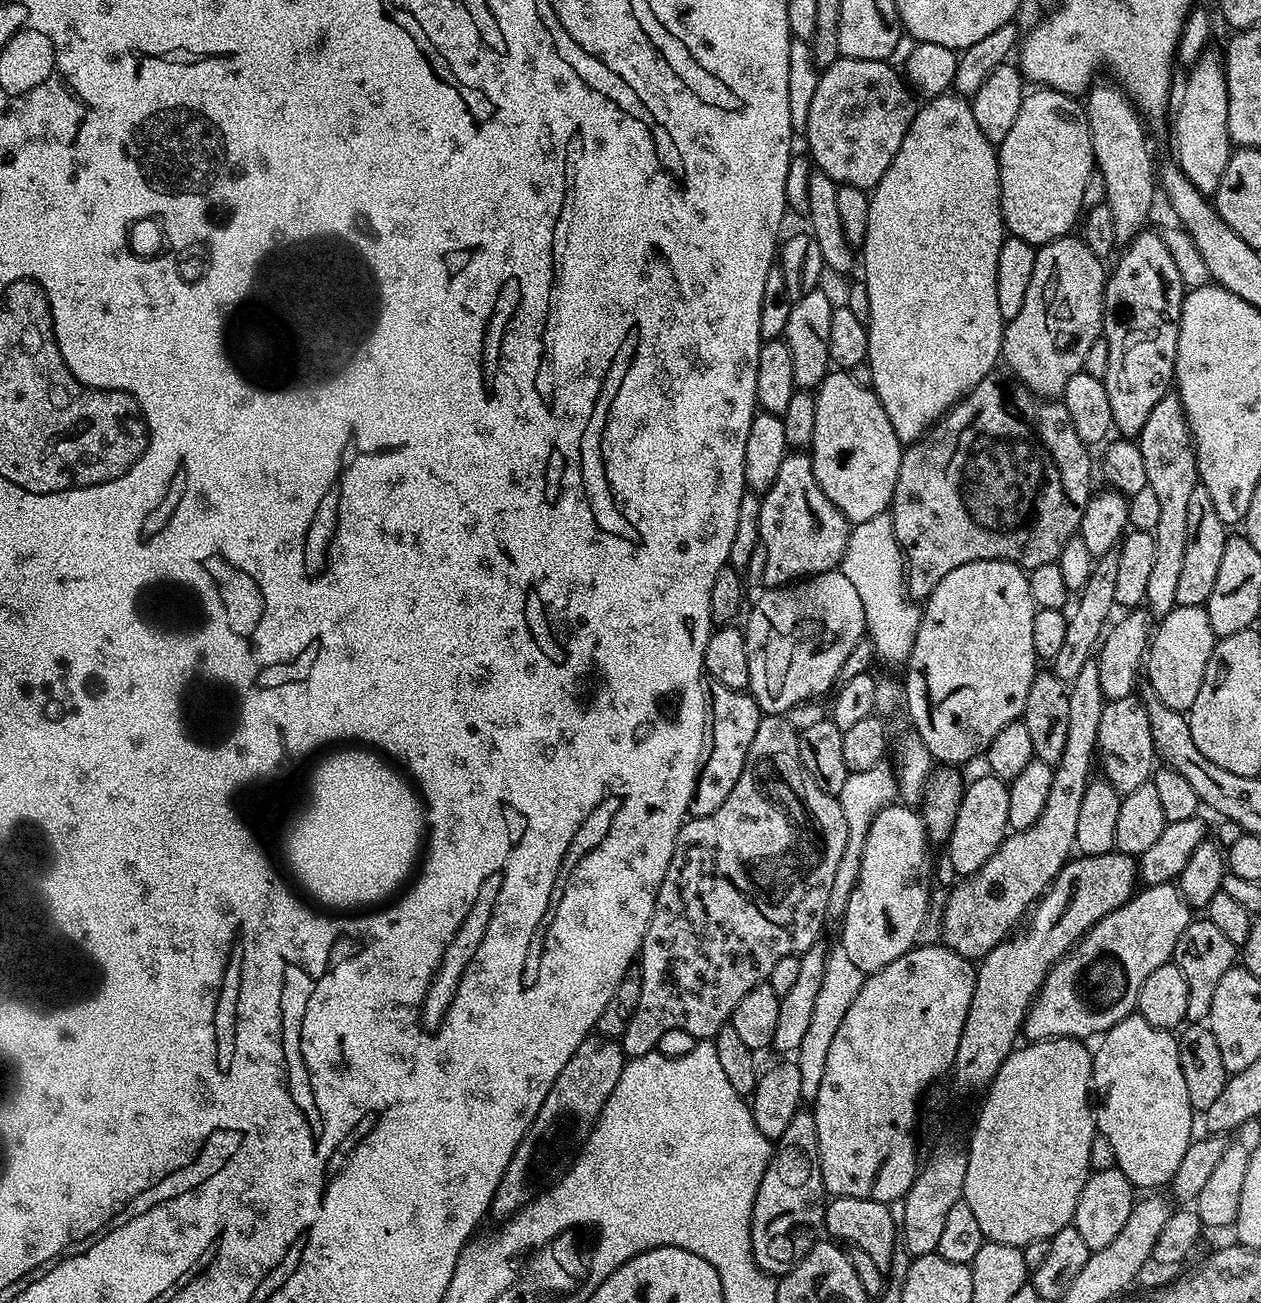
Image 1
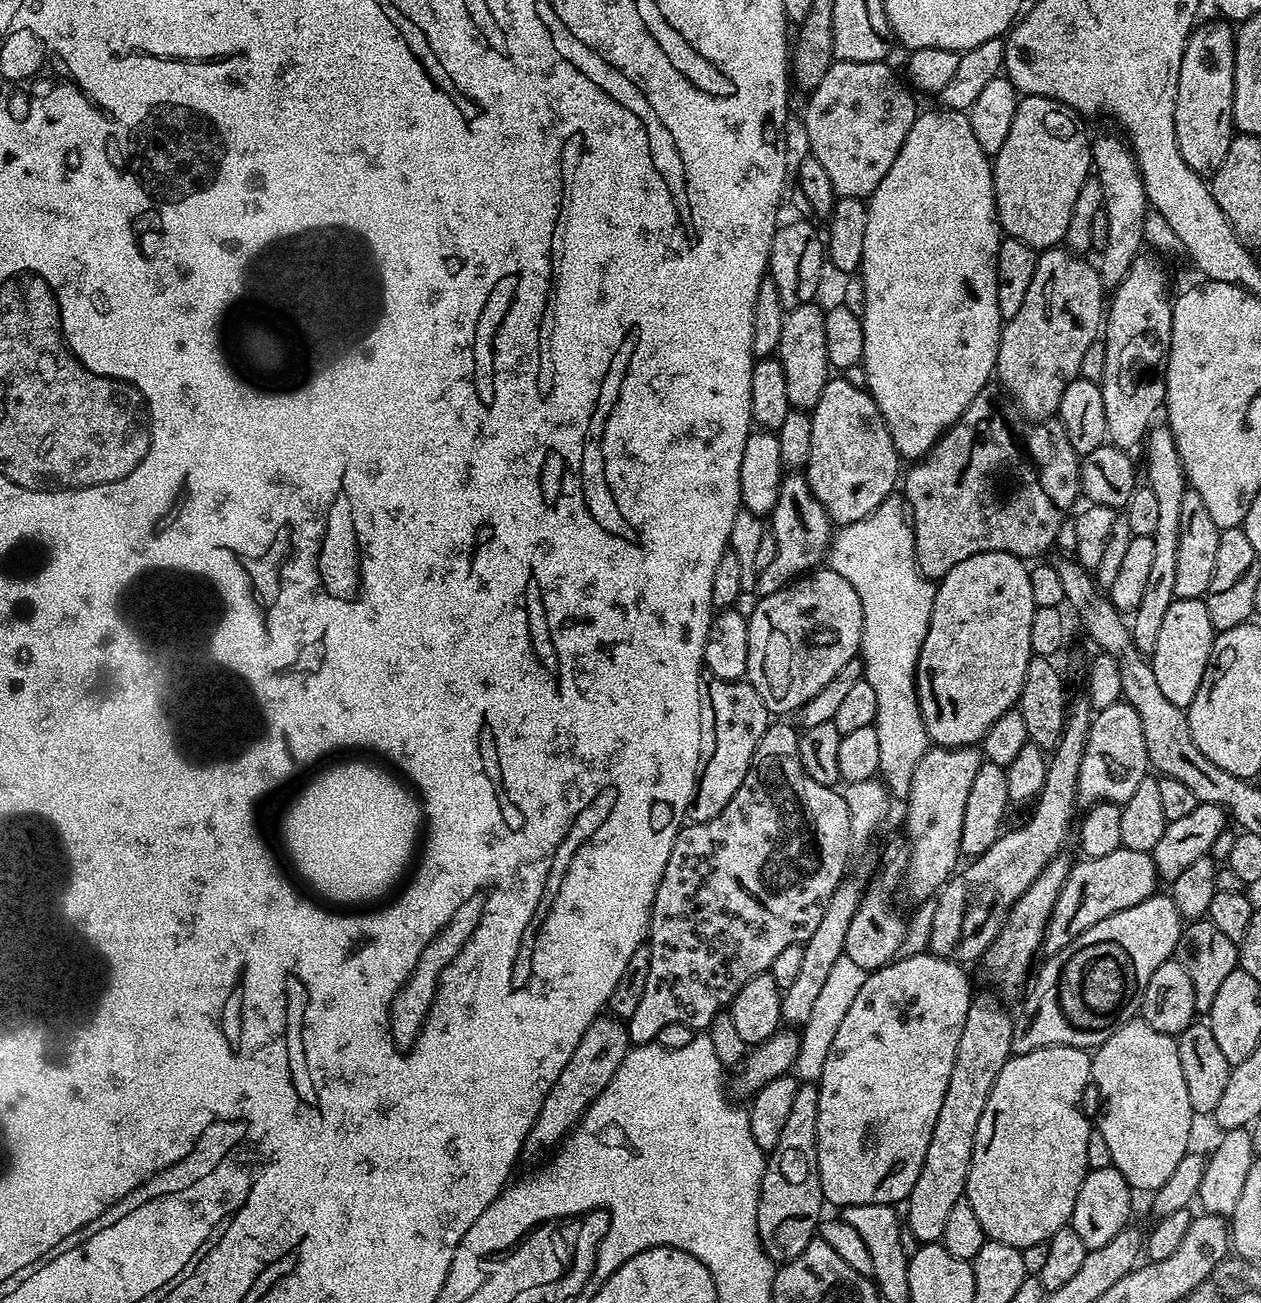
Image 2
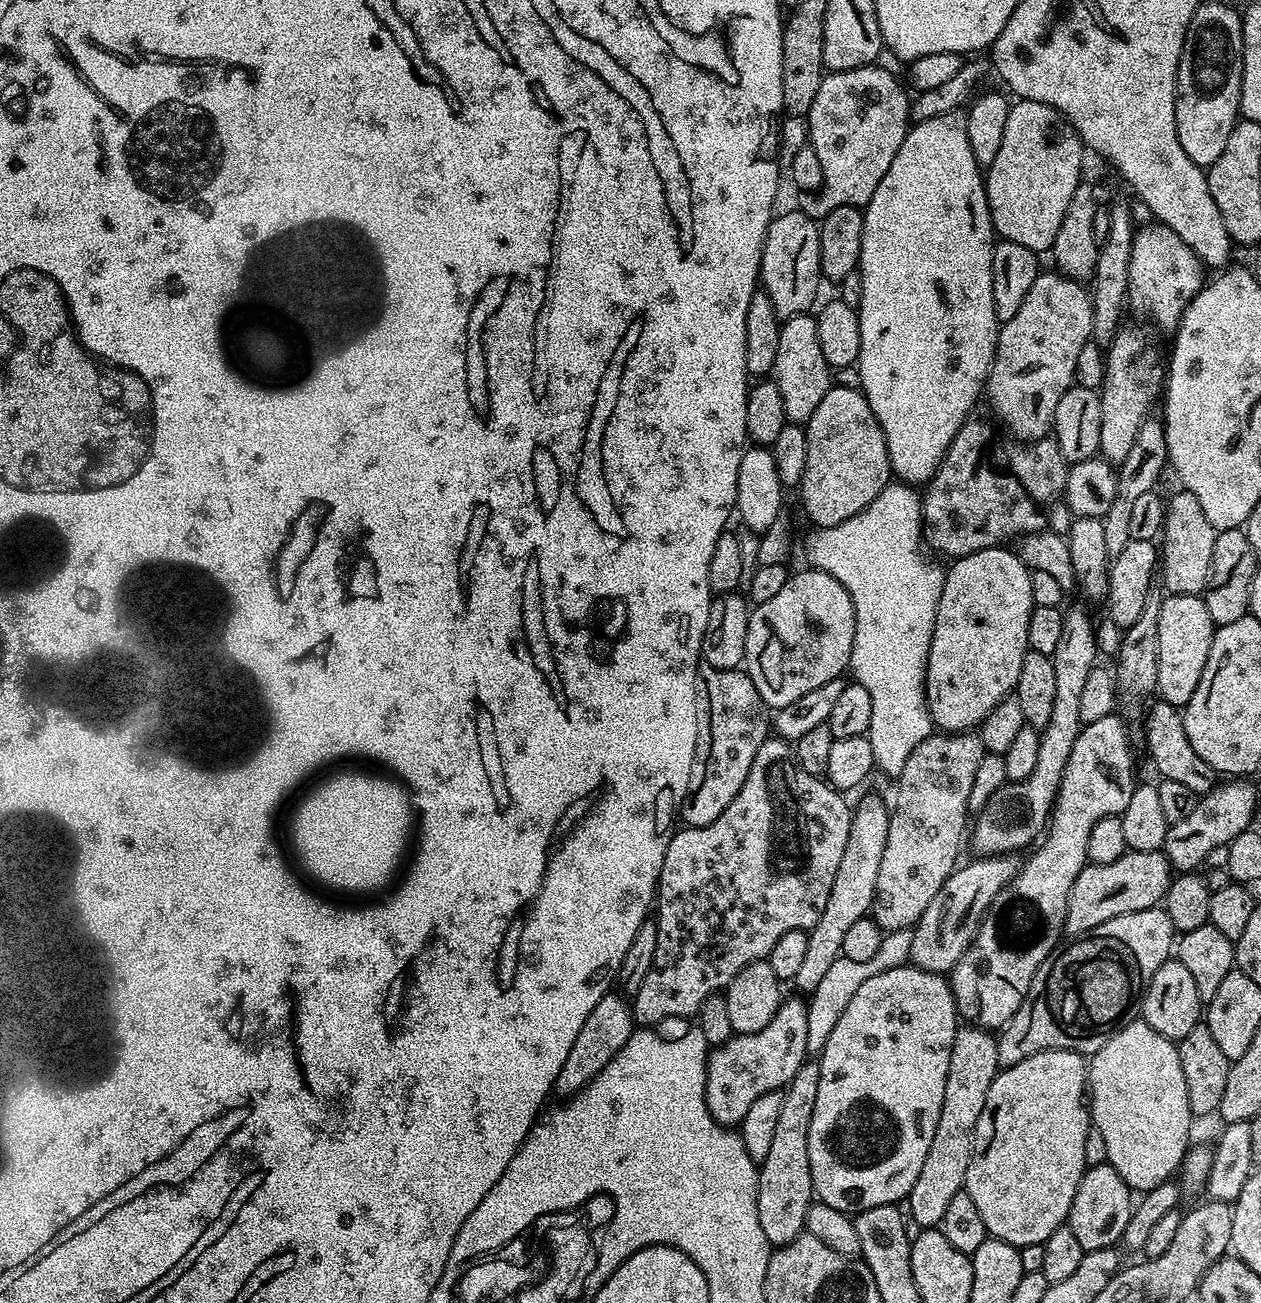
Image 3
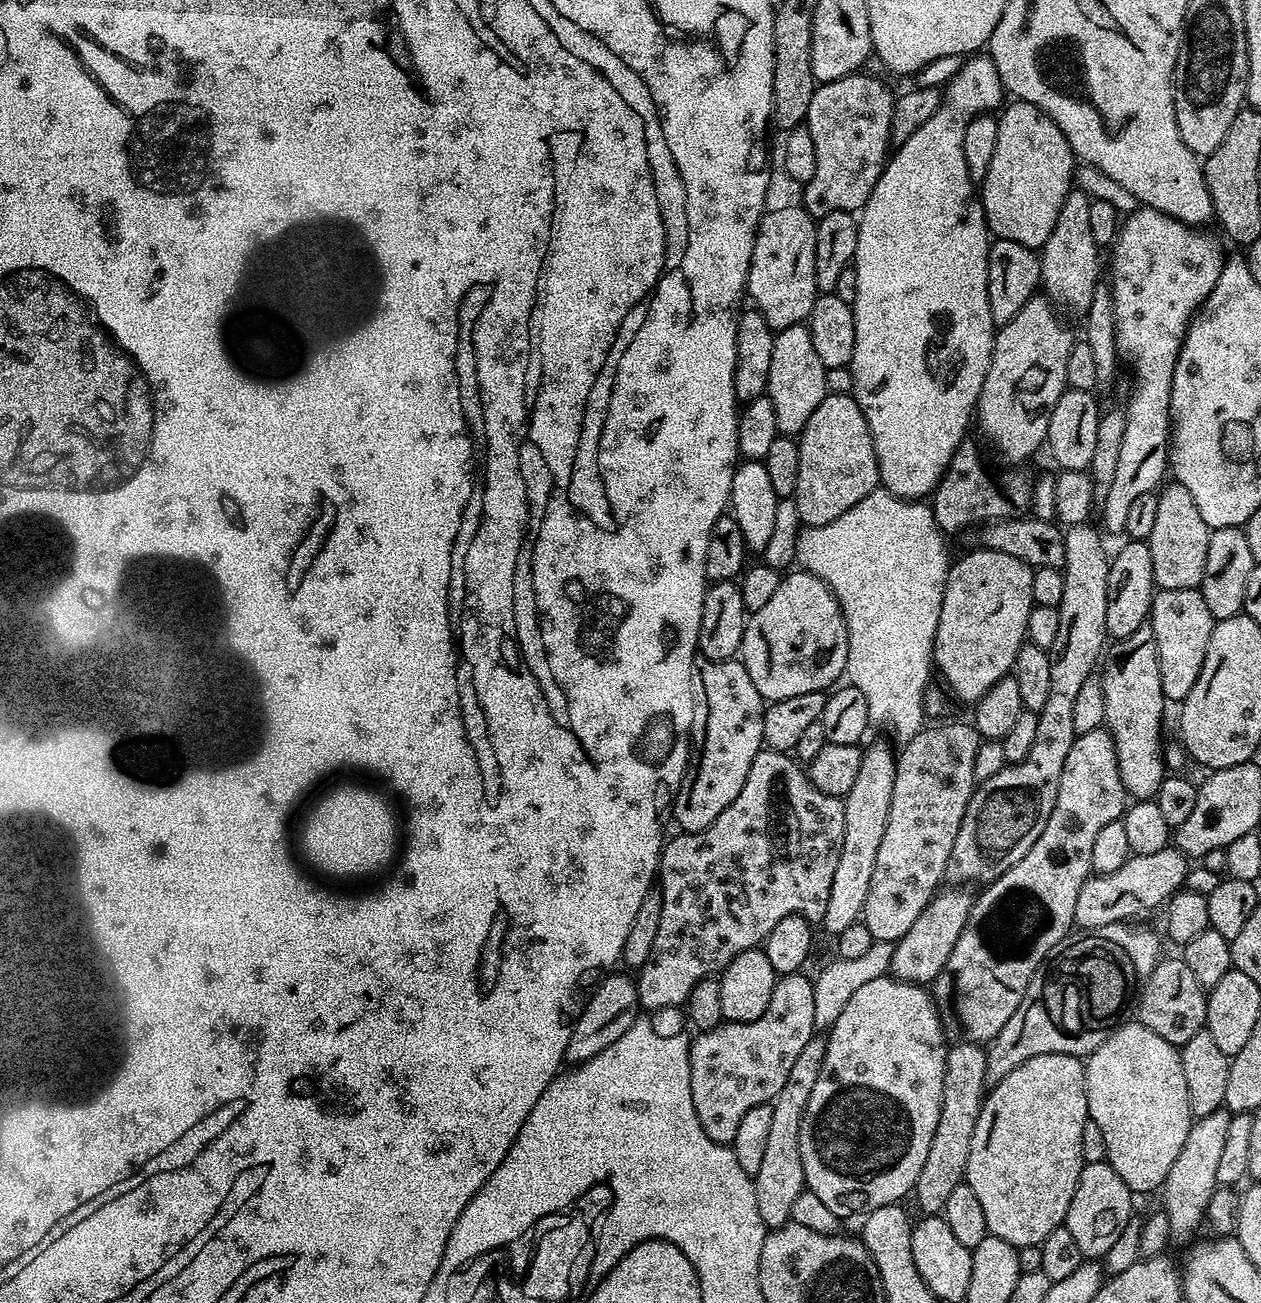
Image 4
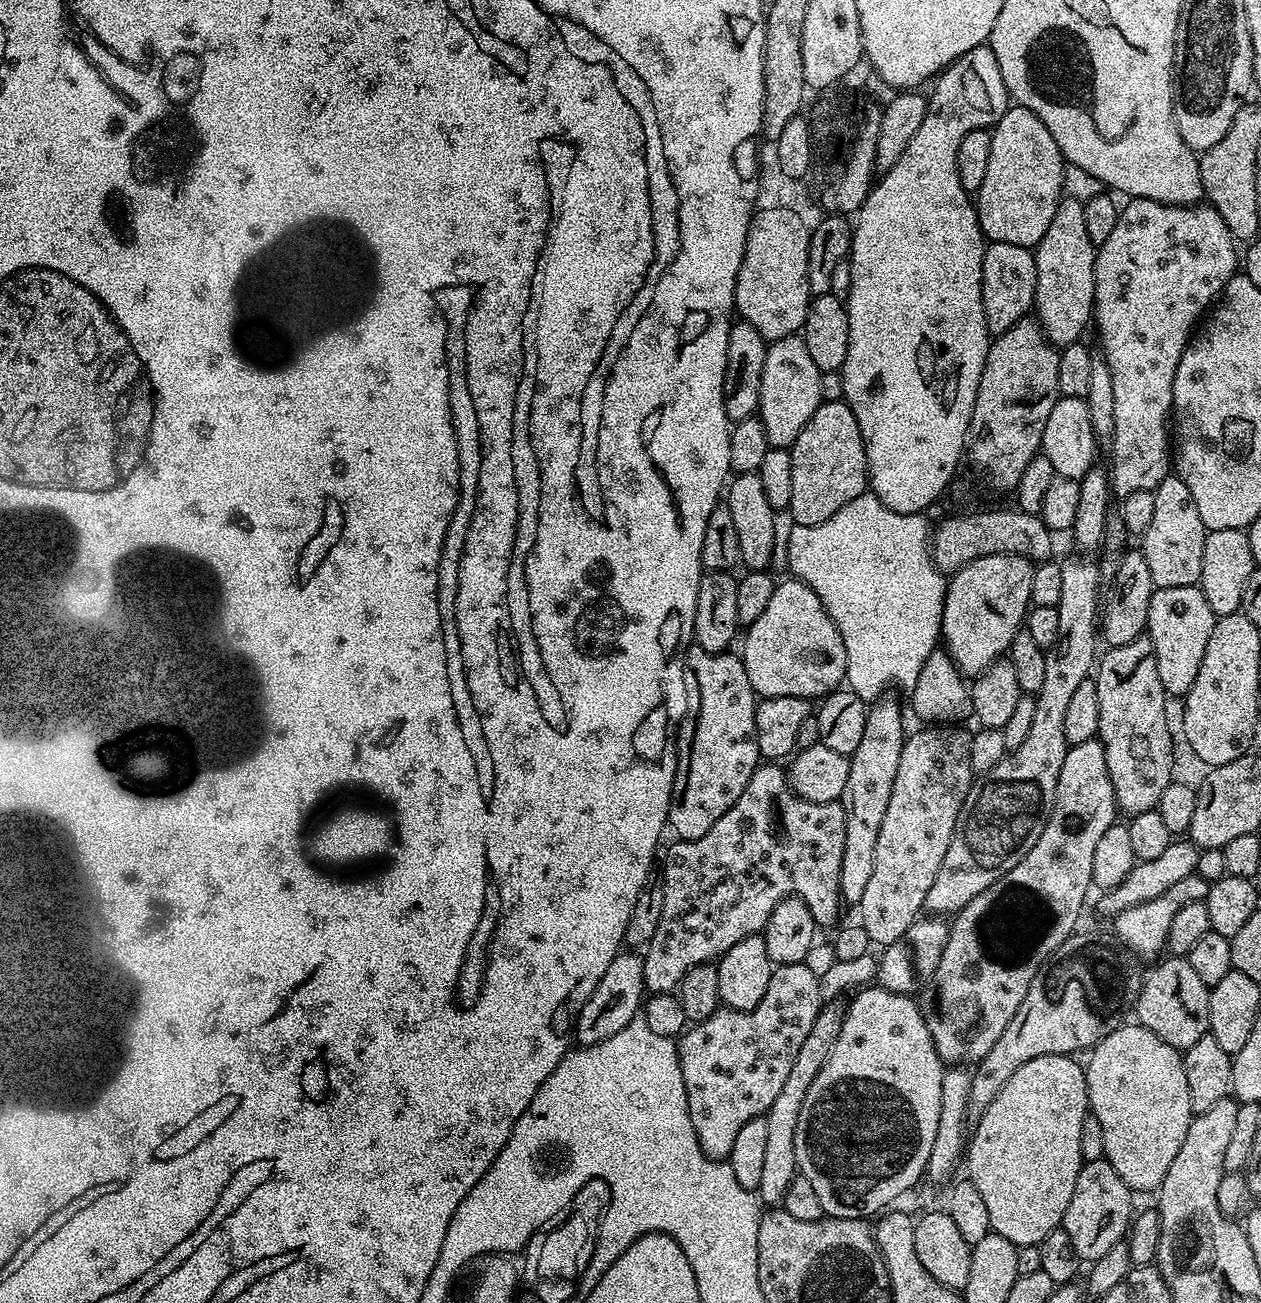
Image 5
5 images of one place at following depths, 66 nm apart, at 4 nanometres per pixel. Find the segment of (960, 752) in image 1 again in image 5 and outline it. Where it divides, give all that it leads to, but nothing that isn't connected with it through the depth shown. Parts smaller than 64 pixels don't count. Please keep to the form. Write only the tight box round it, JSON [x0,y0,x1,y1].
[940,554,1033,677]

